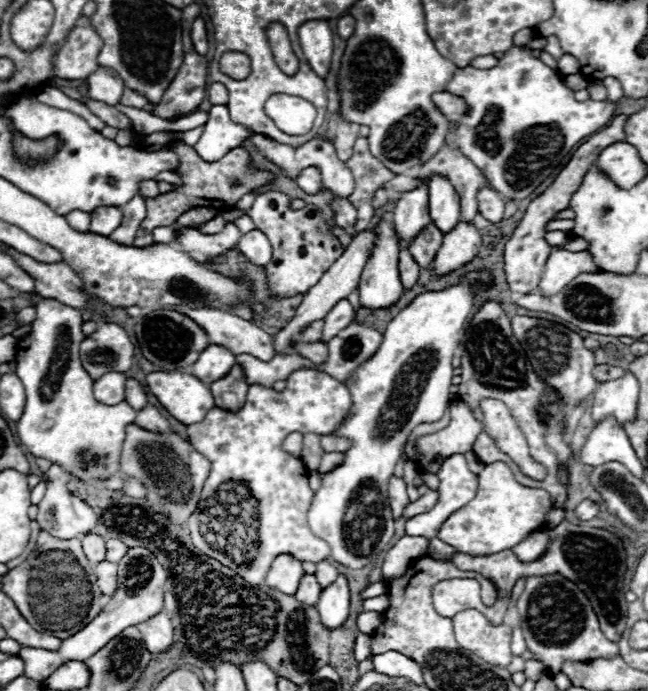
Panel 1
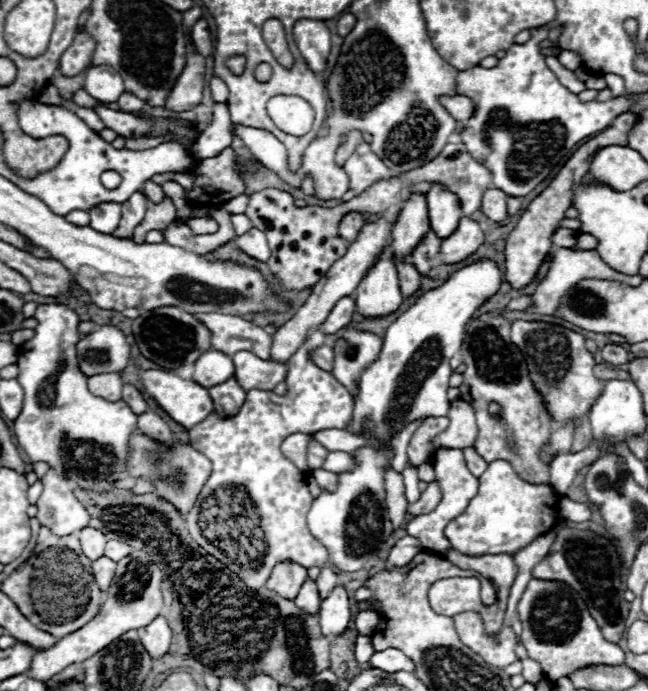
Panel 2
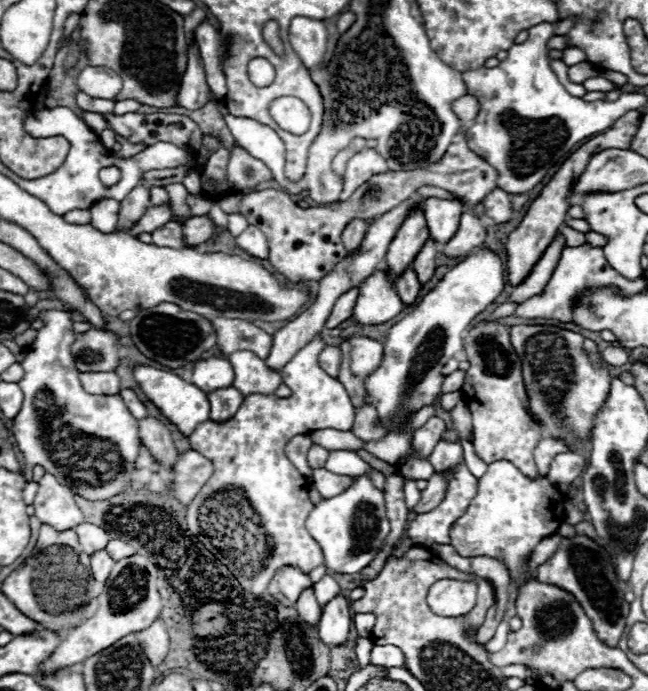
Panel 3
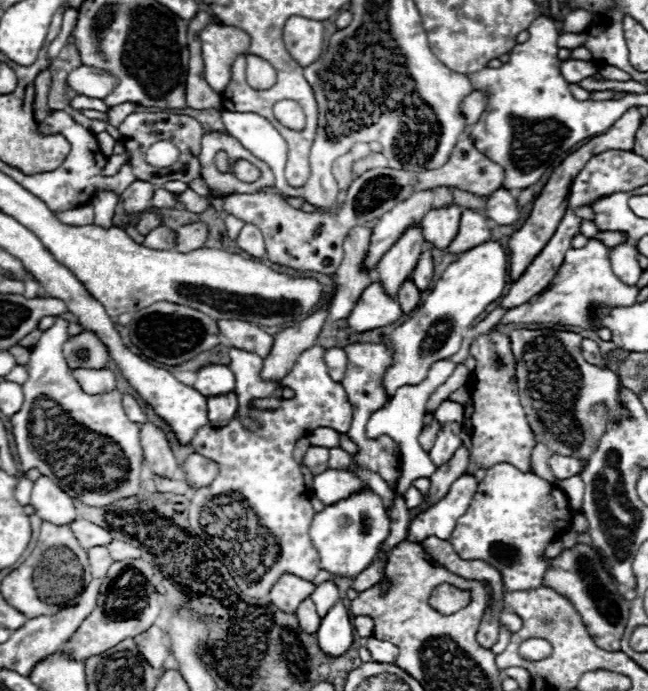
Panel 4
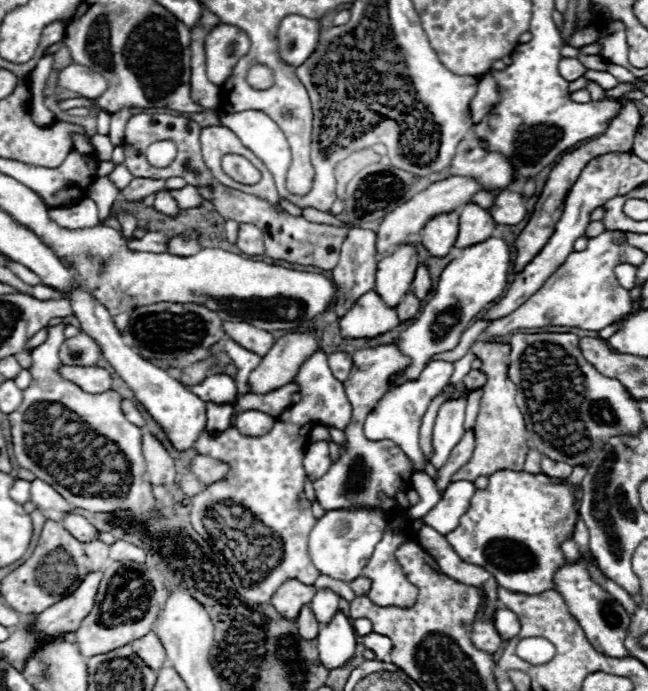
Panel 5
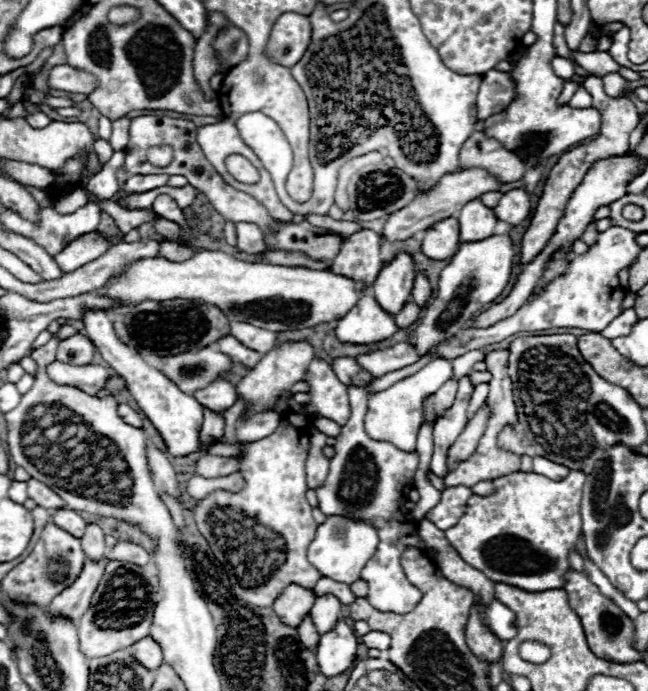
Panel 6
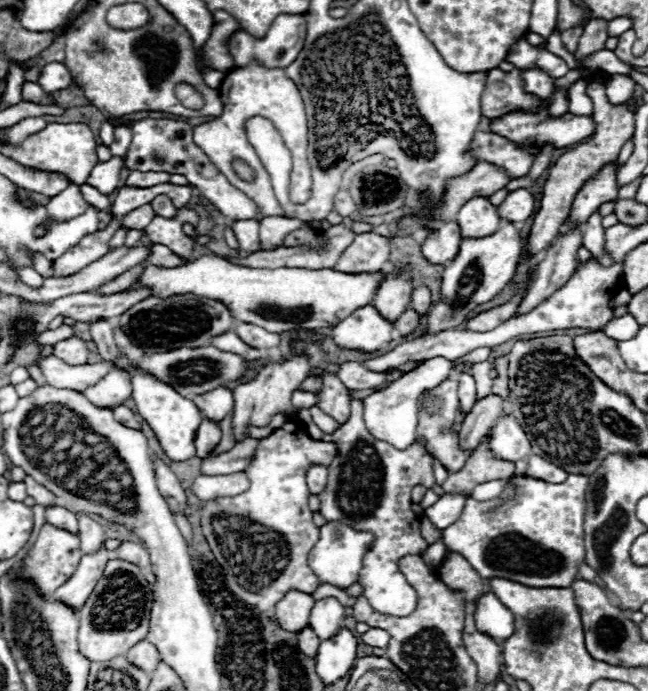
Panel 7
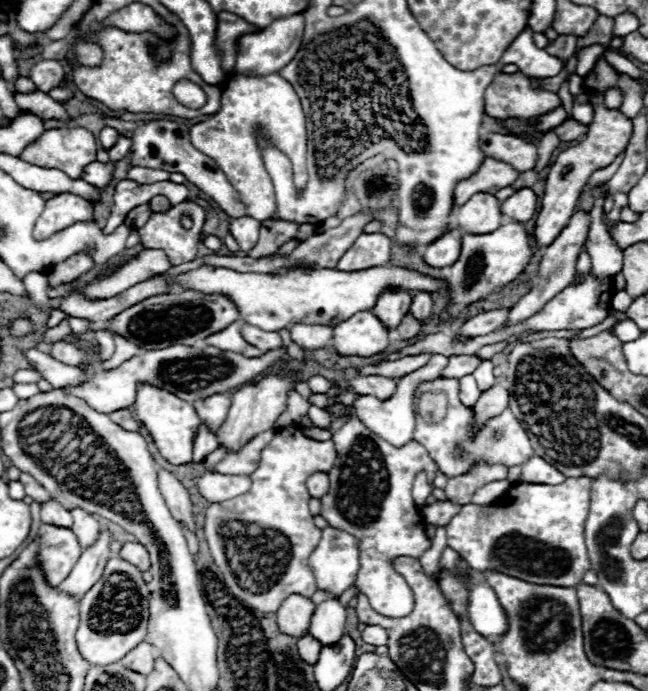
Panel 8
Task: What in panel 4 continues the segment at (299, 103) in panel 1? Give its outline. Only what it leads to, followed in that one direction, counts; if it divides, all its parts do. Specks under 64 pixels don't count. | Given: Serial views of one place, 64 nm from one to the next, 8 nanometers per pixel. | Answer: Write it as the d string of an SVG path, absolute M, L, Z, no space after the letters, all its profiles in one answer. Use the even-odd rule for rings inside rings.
M280 100L274 104L274 116L278 122L282 122L290 130L304 130L306 116L298 102L294 100Z

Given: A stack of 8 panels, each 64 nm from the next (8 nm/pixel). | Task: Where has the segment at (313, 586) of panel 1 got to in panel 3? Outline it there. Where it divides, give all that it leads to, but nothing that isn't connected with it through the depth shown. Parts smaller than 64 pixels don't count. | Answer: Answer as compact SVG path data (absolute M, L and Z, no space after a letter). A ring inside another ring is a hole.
M312 586L302 590L302 594L300 594L298 602L296 602L296 610L298 610L298 614L300 614L300 618L304 622L316 624L320 620L320 604L318 604L318 600L314 596L314 588Z

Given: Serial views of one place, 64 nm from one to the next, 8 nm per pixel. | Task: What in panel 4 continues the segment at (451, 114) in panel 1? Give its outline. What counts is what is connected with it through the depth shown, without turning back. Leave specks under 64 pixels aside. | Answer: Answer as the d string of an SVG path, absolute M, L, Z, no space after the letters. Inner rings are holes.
M474 92L474 94L466 96L466 98L462 100L462 104L460 104L460 112L464 114L466 124L478 122L484 106L486 106L486 96L484 96L482 92Z

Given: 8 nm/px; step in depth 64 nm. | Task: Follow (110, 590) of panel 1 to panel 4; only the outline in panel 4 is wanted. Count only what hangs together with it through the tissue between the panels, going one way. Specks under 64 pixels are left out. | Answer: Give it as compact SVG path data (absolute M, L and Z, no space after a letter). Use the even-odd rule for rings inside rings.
M94 546L88 550L88 558L90 558L90 572L94 578L104 578L110 564L112 564L112 558L106 550L106 546Z

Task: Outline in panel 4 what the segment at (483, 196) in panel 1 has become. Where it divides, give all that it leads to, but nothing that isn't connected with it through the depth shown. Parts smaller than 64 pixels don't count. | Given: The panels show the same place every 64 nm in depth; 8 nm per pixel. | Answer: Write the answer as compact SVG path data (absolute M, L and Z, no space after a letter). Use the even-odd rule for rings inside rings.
M496 190L486 198L486 216L492 218L496 224L506 226L514 224L520 218L520 206L516 204L516 198L510 194L510 190Z

